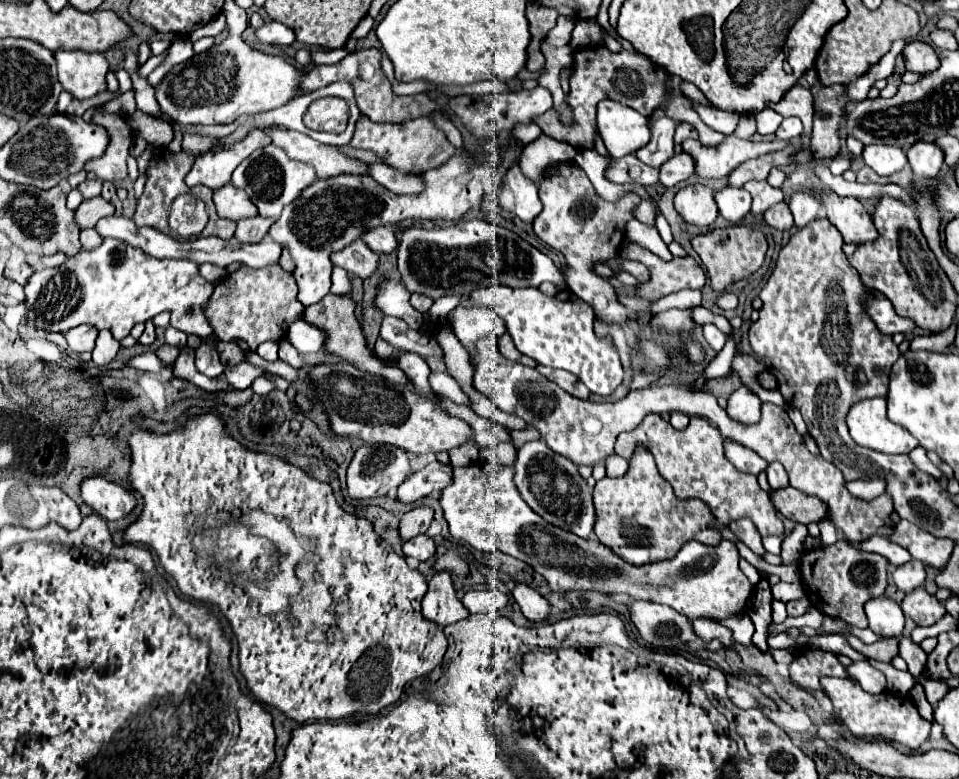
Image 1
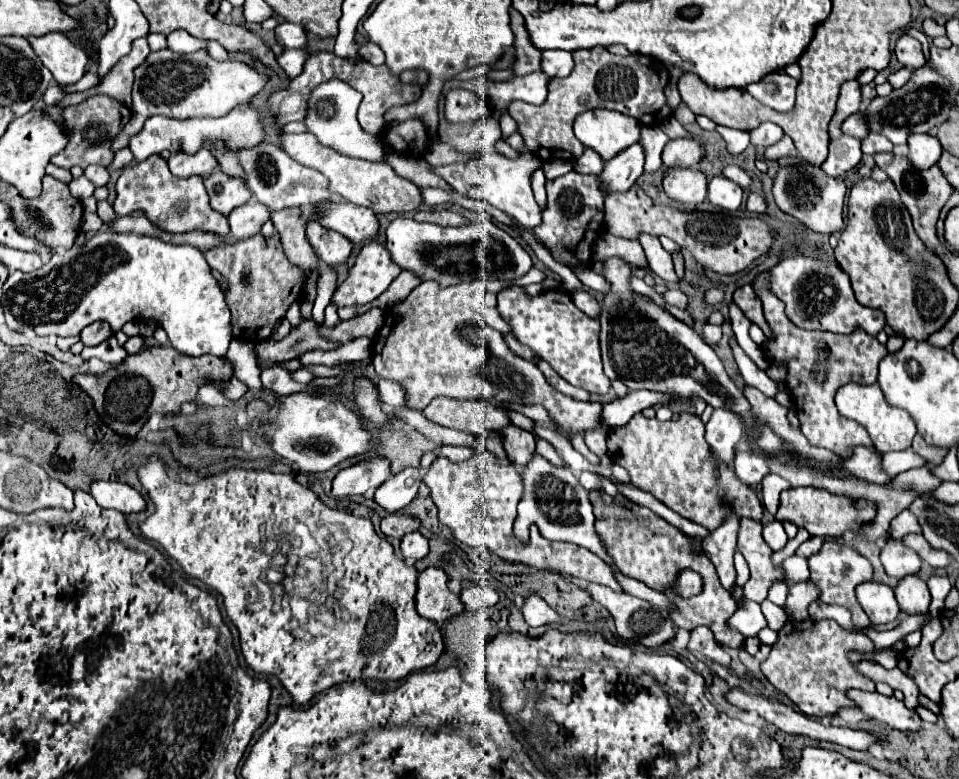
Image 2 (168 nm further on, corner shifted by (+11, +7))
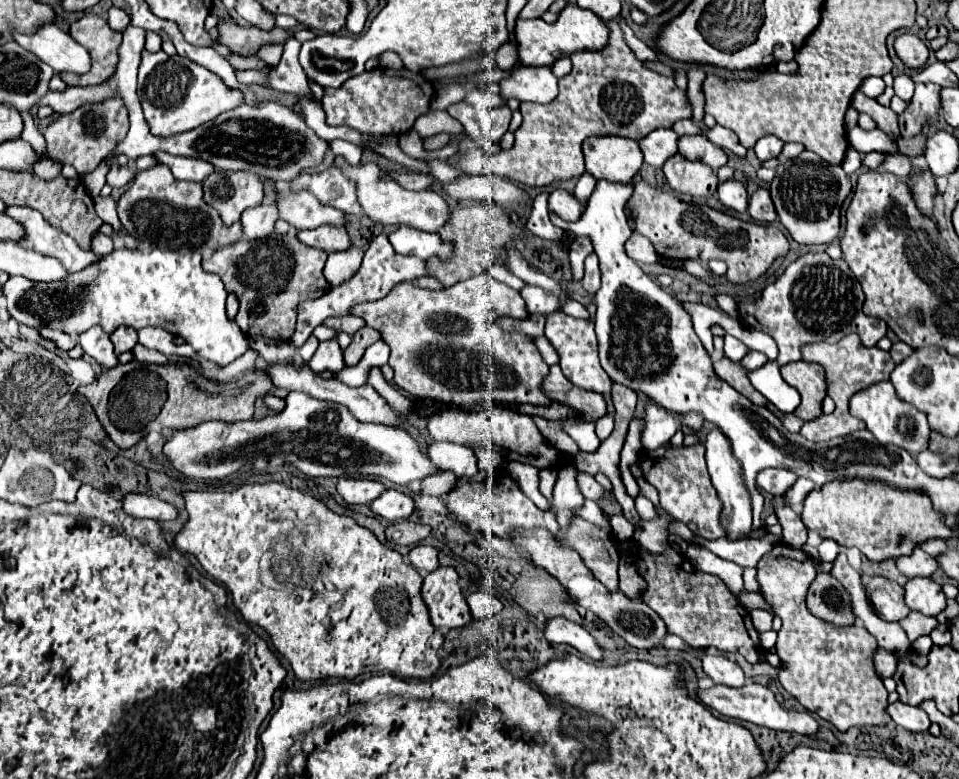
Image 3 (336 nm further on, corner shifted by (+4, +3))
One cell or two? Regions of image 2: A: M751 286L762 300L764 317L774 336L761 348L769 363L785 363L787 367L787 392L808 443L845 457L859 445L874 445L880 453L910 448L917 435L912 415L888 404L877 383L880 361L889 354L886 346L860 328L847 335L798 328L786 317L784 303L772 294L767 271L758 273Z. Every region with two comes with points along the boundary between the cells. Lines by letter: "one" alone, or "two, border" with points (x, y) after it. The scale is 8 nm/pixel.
A: two, border (876, 383), (849, 381), (834, 396), (839, 413), (858, 423), (873, 444)

